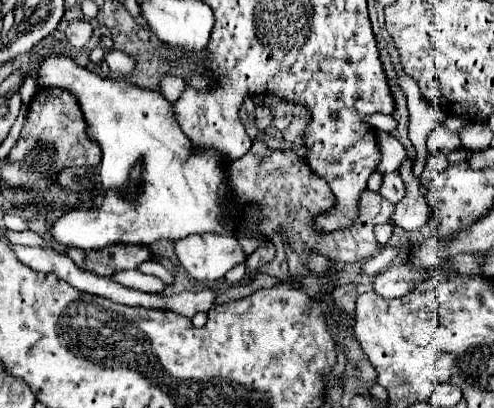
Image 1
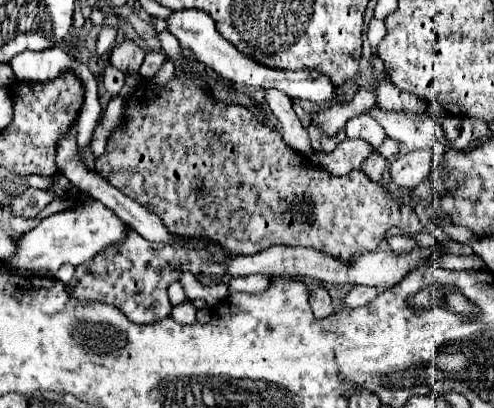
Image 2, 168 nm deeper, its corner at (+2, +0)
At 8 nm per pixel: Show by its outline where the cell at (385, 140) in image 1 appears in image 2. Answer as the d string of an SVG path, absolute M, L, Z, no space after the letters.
M355 116L353 120L349 120L349 124L345 126L345 132L347 132L347 138L367 142L373 148L373 152L377 152L377 148L387 138L381 124L373 118L367 118L367 116Z

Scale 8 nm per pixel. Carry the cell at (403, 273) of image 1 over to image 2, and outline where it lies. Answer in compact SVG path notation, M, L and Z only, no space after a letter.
M355 286L345 296L345 306L347 308L357 308L361 304L369 304L375 296L377 296L377 288L373 288L373 286Z

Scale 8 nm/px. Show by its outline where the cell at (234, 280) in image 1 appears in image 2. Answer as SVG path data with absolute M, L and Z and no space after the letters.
M255 274L251 276L239 278L231 278L229 280L229 288L233 292L247 292L250 294L257 294L263 292L269 288L272 277L265 276L263 274Z

